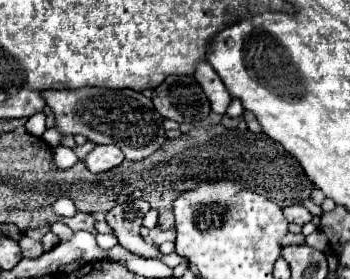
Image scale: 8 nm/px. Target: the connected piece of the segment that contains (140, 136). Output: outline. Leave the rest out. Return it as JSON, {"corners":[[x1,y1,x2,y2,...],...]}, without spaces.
{"corners":[[83,88,83,90,45,90,43,98,55,114,55,126,43,134,43,140,57,148,61,136,83,134,95,144,115,144,123,150,127,160,145,160,167,142,163,116,153,108,151,98,135,90,109,90,109,88]]}

